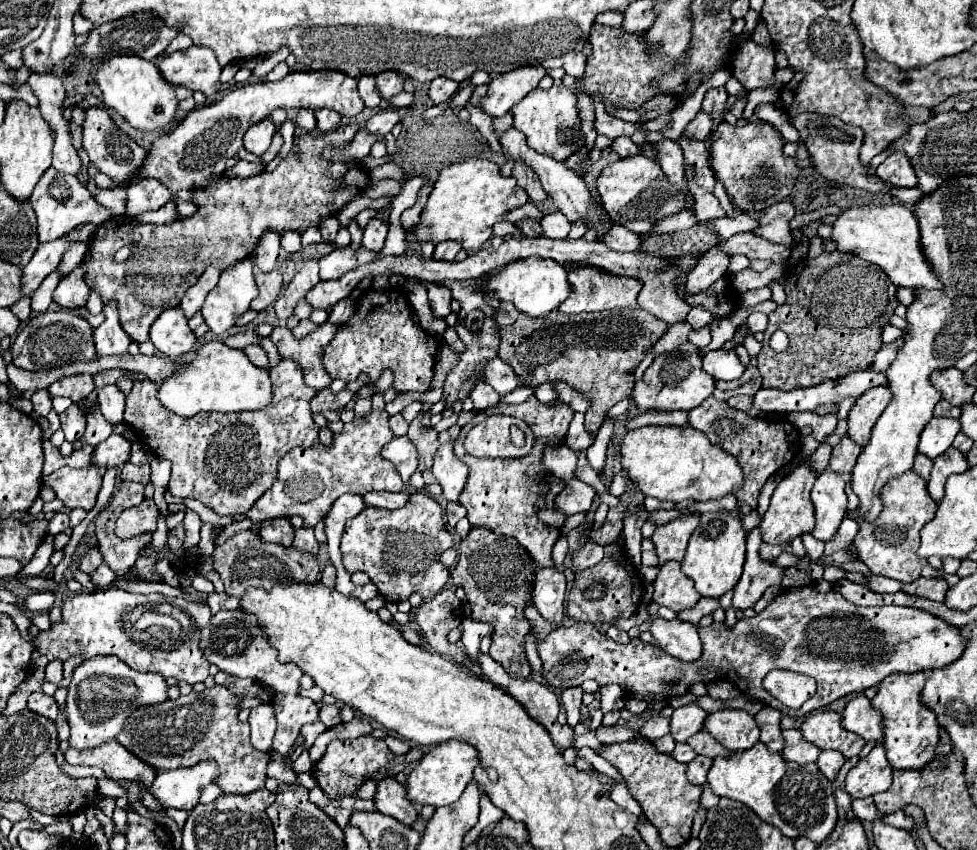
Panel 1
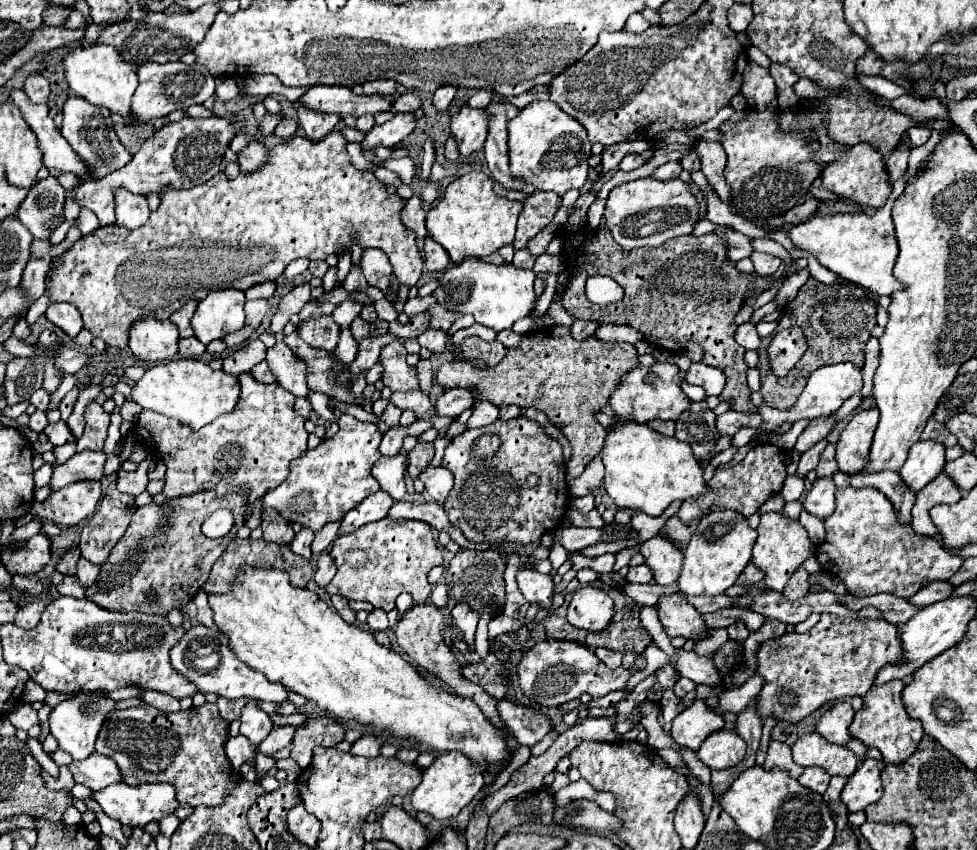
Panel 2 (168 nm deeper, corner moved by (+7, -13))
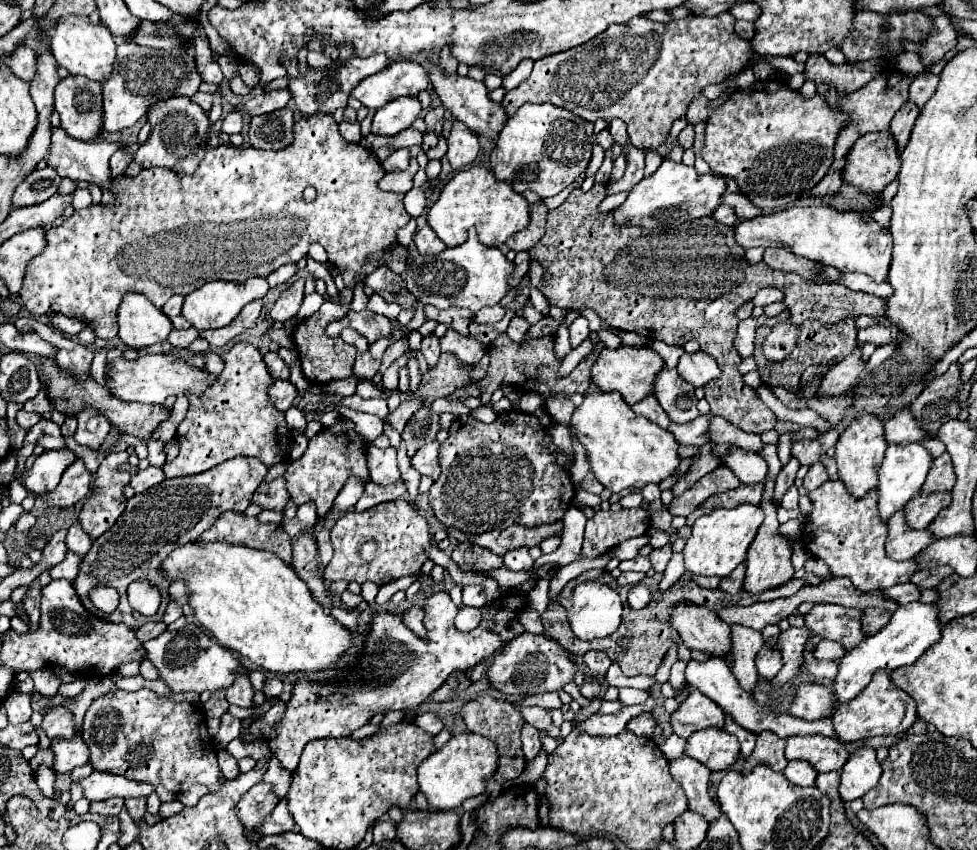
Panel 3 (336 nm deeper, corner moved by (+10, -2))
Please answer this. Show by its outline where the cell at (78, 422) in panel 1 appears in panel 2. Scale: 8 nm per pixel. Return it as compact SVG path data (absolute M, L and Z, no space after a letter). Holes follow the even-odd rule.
M65 421L49 423L45 427L45 433L47 433L47 437L49 437L49 441L53 445L65 445L65 443L73 443L75 441L75 437L73 437L73 433L71 433L71 429L69 429L69 425Z

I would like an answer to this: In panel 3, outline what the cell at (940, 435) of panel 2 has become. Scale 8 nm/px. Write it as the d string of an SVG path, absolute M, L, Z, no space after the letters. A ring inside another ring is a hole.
M908 408L886 420L884 428L888 444L910 444L926 438L926 432L916 426L916 420Z

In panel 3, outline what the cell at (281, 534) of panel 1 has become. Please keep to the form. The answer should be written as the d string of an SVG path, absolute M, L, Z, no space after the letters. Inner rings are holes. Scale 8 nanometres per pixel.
M282 476L272 482L262 482L254 492L254 502L266 510L284 510L288 498L290 496L286 492L286 480Z

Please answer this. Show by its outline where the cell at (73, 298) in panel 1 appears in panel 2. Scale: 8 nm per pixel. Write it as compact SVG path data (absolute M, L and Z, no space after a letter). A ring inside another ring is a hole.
M51 303L45 311L45 317L59 329L63 329L69 337L75 337L83 327L79 311L69 303Z

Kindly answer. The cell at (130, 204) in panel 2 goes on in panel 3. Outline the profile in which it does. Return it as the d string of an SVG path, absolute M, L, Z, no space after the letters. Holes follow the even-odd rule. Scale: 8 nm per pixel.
M54 128L52 130L52 144L48 148L48 166L52 166L62 178L70 178L70 180L84 180L84 182L92 182L98 184L104 194L102 194L102 202L104 204L112 204L114 202L114 194L110 192L110 168L108 168L108 160L110 156L120 150L118 144L114 142L82 142L76 138L66 136L66 132L62 128Z

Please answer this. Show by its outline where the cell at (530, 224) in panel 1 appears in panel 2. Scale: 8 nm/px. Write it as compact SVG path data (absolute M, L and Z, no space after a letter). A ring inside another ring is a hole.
M521 249L521 251L515 251L515 257L513 257L513 265L515 265L515 267L533 269L533 263L535 263L535 257L529 253L529 249Z

